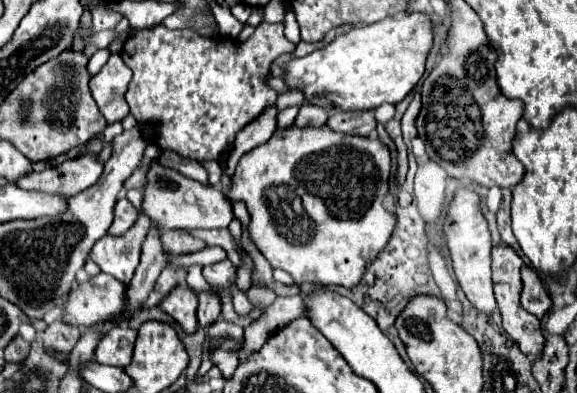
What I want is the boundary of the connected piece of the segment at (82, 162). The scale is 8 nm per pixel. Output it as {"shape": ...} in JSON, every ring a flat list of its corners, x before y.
{"shape":[[82,156,66,160,56,168,44,172,32,172,18,180,18,186,24,190,36,190,44,194,64,194,66,198,80,194,88,186,96,184,102,174,102,164,96,156]]}

